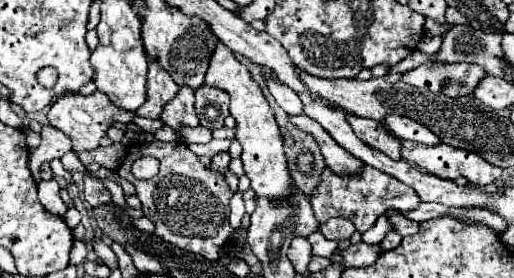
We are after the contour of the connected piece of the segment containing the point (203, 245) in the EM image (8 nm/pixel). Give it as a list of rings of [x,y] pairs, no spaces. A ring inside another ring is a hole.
[[[154,141],[150,145],[132,145],[118,175],[128,179],[136,187],[136,195],[142,203],[142,213],[156,225],[154,235],[162,241],[176,245],[182,251],[208,257],[210,261],[220,259],[220,247],[230,245],[234,229],[230,227],[230,197],[234,195],[224,175],[204,167],[198,157],[184,143]],[[138,157],[156,157],[160,161],[160,173],[154,179],[138,181],[132,175],[132,163]]]

